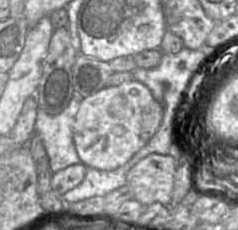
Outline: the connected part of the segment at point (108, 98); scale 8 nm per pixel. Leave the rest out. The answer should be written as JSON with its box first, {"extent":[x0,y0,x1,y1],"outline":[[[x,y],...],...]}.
{"extent":[73,80,163,171],"outline":[[[136,80],[105,87],[84,98],[73,125],[73,142],[86,167],[110,171],[128,162],[155,135],[163,108],[143,83]]]}

